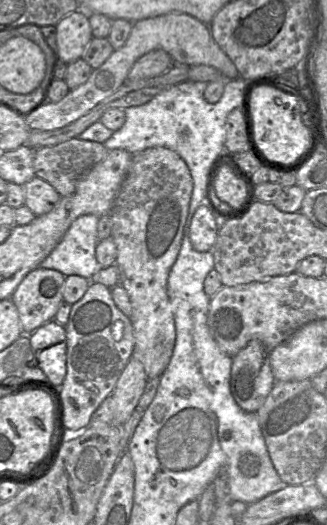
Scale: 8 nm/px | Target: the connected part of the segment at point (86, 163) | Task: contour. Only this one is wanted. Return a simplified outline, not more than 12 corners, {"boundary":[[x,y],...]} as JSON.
{"boundary":[[72,138],[34,149],[35,176],[61,197],[108,154]]}

